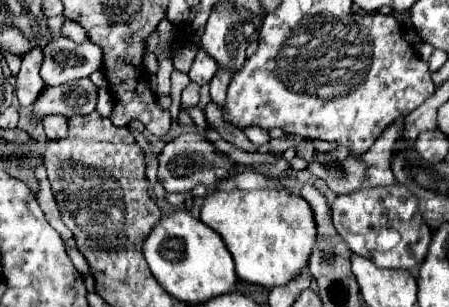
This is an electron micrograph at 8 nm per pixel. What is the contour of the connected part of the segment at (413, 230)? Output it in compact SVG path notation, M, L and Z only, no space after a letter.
M391 186L391 188L369 188L369 190L359 190L347 196L339 196L335 198L331 206L331 216L333 216L333 224L337 232L347 242L351 252L363 258L369 258L379 268L413 270L427 256L431 230L423 224L423 218L419 214L419 208L413 196L411 194L399 196L399 190L407 194L405 188Z

